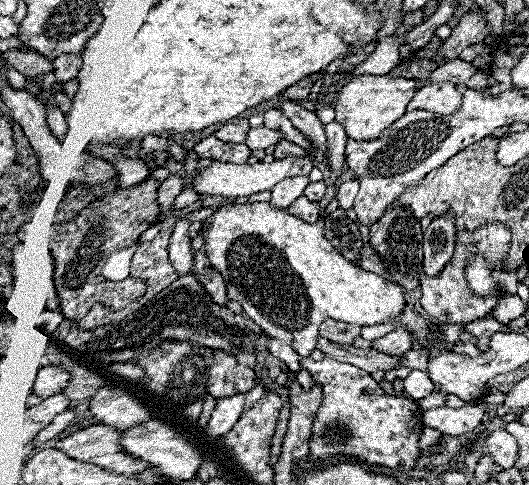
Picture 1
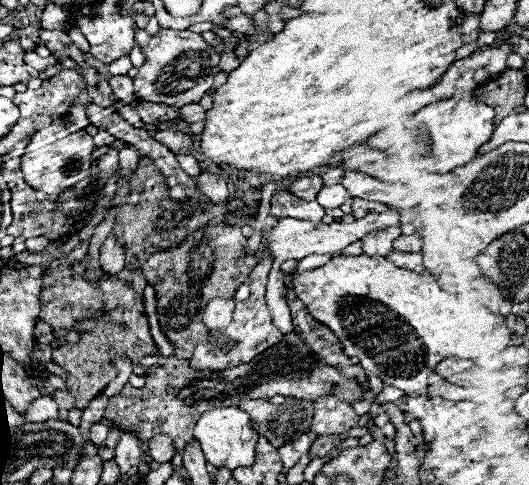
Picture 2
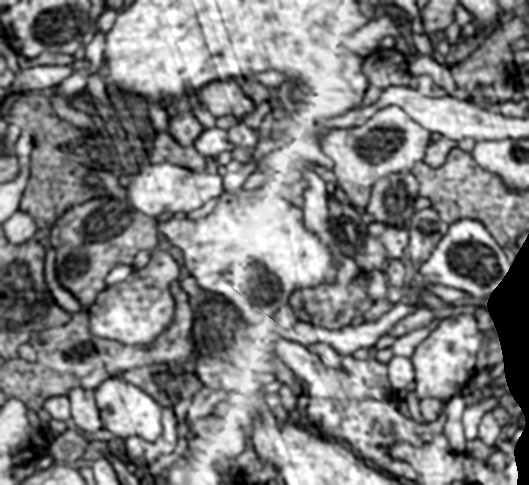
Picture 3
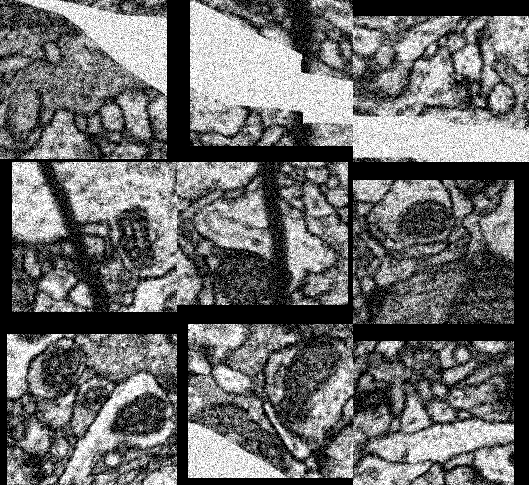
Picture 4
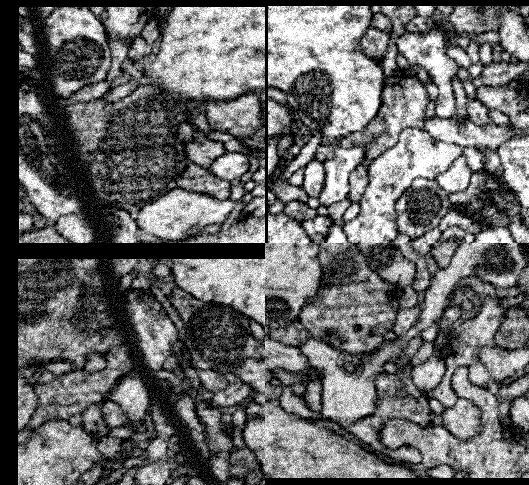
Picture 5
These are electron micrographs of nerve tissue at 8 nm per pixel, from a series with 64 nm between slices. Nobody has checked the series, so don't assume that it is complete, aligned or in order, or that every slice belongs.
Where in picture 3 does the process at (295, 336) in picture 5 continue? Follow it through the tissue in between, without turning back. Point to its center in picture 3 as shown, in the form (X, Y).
(284, 318)

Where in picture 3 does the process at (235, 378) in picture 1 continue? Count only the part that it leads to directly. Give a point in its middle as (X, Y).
(214, 374)

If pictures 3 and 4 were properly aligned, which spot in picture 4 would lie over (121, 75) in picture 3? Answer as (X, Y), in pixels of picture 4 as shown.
(488, 262)

